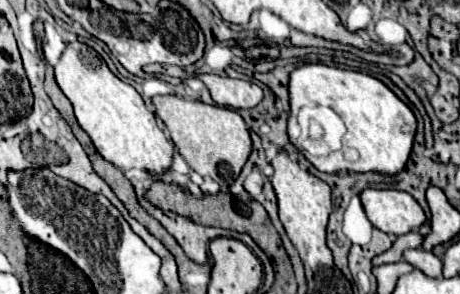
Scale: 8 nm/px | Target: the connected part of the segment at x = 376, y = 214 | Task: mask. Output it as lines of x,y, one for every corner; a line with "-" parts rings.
365,189
359,197
369,221
383,233
403,235
417,231
419,225
425,223
421,205
405,191

